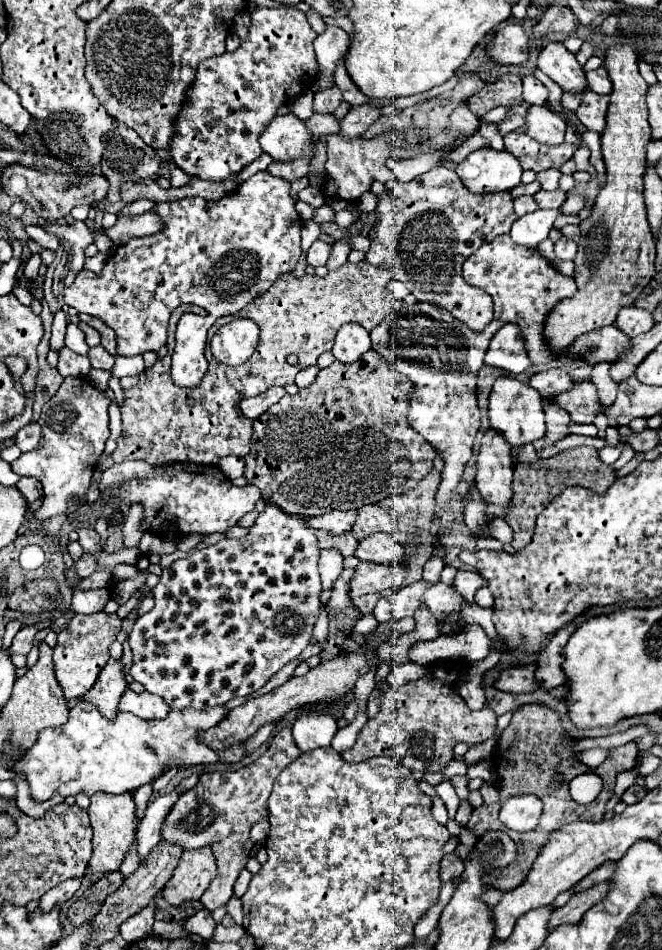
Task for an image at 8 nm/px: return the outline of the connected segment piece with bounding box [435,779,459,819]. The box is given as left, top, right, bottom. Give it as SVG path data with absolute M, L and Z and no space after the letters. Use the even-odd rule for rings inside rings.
M447 779L447 781L439 783L439 785L435 785L435 791L437 791L437 795L443 799L443 803L447 805L449 819L453 819L453 817L455 817L455 803L459 803L459 797L455 795L455 787L453 787L453 783Z

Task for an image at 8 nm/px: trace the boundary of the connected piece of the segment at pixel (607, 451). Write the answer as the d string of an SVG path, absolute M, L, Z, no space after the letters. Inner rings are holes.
M605 447L605 449L599 451L599 455L601 455L601 459L603 459L605 463L613 465L613 463L619 459L619 455L623 453L623 449L625 449L625 447Z

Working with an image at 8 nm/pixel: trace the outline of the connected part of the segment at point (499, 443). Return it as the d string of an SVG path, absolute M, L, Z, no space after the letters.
M491 427L483 433L481 449L477 455L477 489L487 503L487 515L489 521L495 517L503 517L507 511L507 503L511 501L511 479L513 479L513 457L511 457L511 445L499 431L491 431Z

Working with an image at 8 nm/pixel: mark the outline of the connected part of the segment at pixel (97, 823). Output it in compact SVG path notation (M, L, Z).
M99 793L91 797L89 819L93 827L93 857L89 861L89 873L109 873L117 871L129 845L133 841L133 793L127 795L107 795Z

